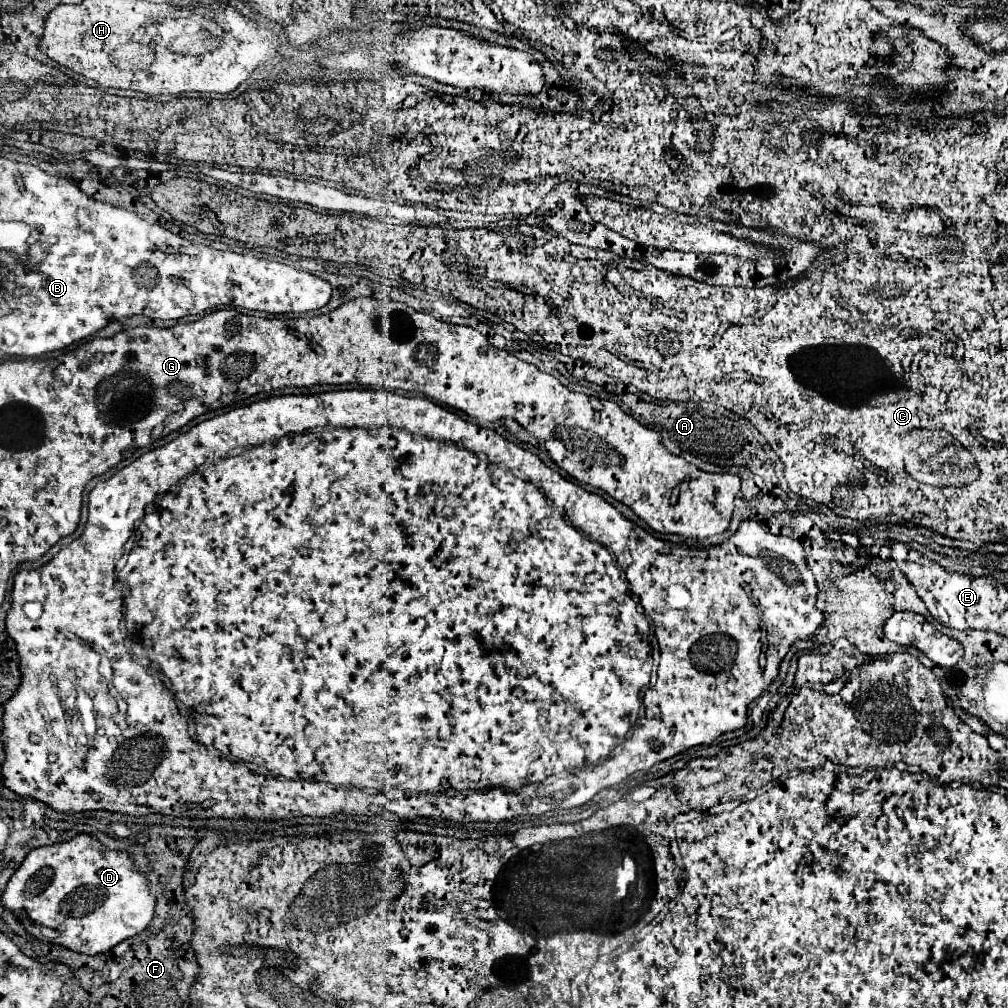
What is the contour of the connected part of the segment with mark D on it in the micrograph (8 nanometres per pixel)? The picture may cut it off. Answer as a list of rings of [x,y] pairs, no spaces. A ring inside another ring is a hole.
[[[79,833],[69,841],[33,849],[25,857],[23,865],[9,879],[7,889],[3,893],[3,905],[11,909],[25,925],[25,929],[37,939],[43,939],[39,927],[55,929],[59,935],[51,943],[63,945],[85,955],[99,955],[113,949],[121,941],[147,931],[153,925],[157,897],[151,893],[149,887],[151,883],[147,875],[137,871],[133,855],[129,851],[111,851],[97,837]]]

